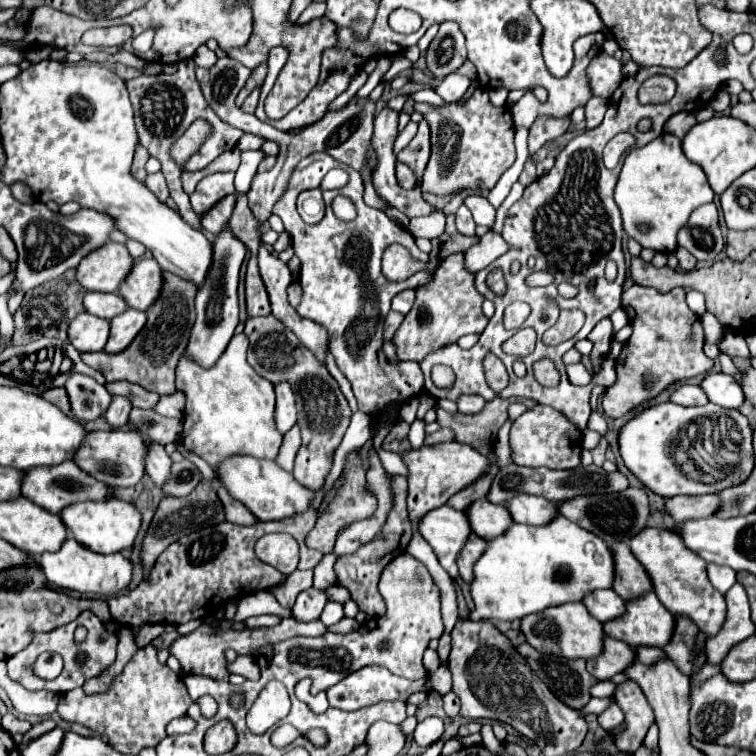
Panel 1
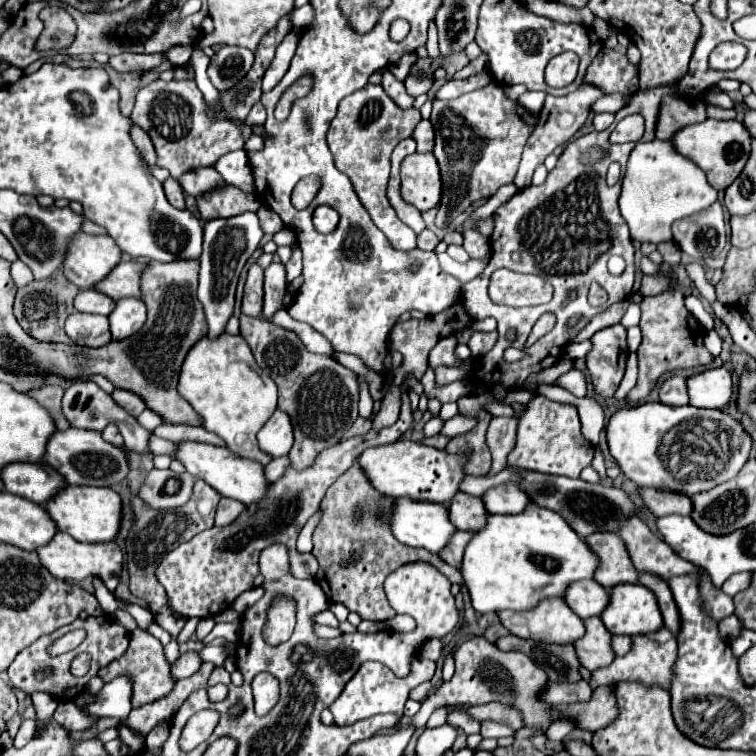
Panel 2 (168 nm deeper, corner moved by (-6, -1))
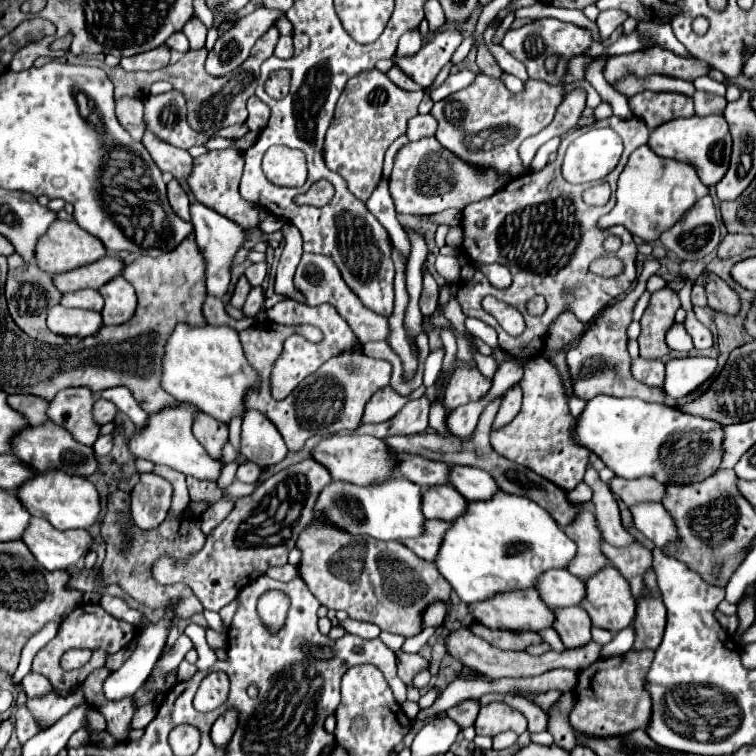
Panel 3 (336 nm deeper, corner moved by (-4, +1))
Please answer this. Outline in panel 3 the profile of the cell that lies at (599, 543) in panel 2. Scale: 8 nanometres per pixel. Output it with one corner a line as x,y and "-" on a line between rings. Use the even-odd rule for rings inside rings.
591,510
581,512
579,520
575,520
575,524
571,524
571,528
565,528
565,532
577,544
575,560
571,560
571,564
567,566
567,570
573,576
577,576
581,580
589,580
603,568
611,566
611,560
601,550
603,538
601,538
601,530
597,526
597,518

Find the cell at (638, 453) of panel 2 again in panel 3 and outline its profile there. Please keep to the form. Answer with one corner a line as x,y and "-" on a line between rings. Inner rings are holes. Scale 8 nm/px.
597,396
587,402
583,416
579,416
575,426
575,438
579,444
587,446
595,452
607,468
611,468
621,478
641,478
651,476
663,484
693,484
707,480
713,472
719,470
723,460
723,426
715,420
707,420
701,416
685,414
677,408
643,402
639,398
611,398
611,396

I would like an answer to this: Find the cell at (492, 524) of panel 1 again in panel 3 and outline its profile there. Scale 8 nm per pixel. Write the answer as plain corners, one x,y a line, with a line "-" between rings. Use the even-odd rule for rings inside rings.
435,486
423,494
423,512
427,518
439,520
457,520
467,512
469,502
455,492
453,486

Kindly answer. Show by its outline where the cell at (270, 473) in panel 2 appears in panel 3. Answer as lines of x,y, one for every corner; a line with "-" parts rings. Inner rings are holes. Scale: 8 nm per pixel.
235,480
226,488
226,492
230,496
231,500
236,502
236,500
238,500
239,498
252,494
257,484
259,484
259,482
245,484

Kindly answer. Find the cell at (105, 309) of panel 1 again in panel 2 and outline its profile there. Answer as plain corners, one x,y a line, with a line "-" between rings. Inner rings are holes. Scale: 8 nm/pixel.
79,290
77,298
73,300
73,306
77,312
87,312
87,314
103,314
109,316
111,310
115,308
115,300
111,300
105,294
99,294
95,290

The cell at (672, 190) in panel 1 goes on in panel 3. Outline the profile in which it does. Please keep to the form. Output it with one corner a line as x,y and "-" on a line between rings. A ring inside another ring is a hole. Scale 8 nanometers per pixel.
647,144
639,146
627,160
615,192
615,208
599,221
601,228
623,224
633,236
645,242
655,242
661,232
671,228
699,198
707,196
709,188
699,180
693,166
657,156

